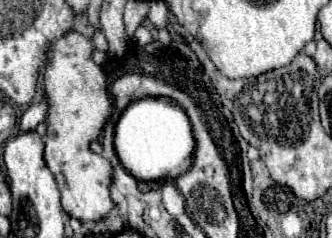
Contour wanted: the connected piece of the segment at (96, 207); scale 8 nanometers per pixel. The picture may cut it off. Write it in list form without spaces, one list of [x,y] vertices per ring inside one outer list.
[[[74,30],[66,32],[50,48],[50,62],[44,70],[44,92],[48,102],[44,120],[46,166],[56,178],[58,190],[62,194],[62,208],[66,210],[66,214],[82,222],[98,222],[114,210],[114,202],[110,196],[112,164],[104,156],[90,150],[90,142],[100,136],[106,120],[114,110],[106,74],[92,60],[92,42]]]

